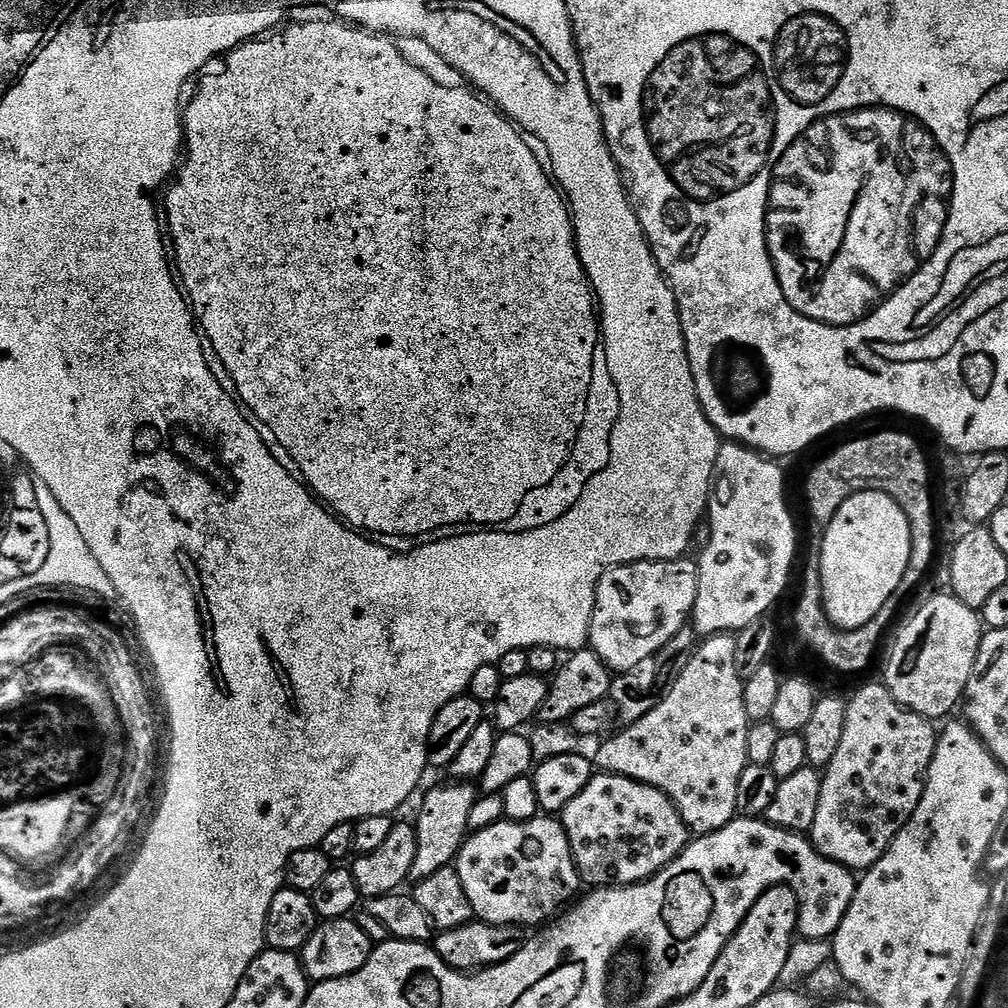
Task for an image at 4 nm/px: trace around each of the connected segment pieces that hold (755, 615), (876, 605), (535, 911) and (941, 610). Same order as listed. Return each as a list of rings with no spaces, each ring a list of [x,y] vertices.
[[[735,442],[721,443],[716,459],[712,494],[708,497],[706,528],[708,545],[700,552],[697,570],[697,598],[690,624],[697,637],[722,636],[741,632],[750,622],[767,617],[776,599],[788,588],[788,575],[796,560],[796,524],[784,497],[784,472],[775,459]]]
[[[859,492],[854,494],[834,514],[832,521],[823,529],[824,541],[820,544],[820,588],[824,612],[828,615],[828,623],[845,632],[858,626],[866,626],[882,606],[888,604],[890,594],[898,590],[902,582],[902,574],[906,574],[906,566],[912,553],[912,535],[910,522],[906,522],[906,514],[894,498],[881,492]]]
[[[548,814],[521,824],[501,822],[491,824],[481,832],[472,832],[460,847],[454,867],[462,880],[462,890],[466,890],[466,898],[470,898],[473,917],[486,924],[514,924],[524,930],[547,925],[561,909],[577,899],[579,888],[582,888],[563,823]]]
[[[932,596],[908,621],[892,644],[883,683],[903,708],[933,722],[943,721],[964,699],[974,658],[982,635],[980,613],[966,606],[957,596]]]

